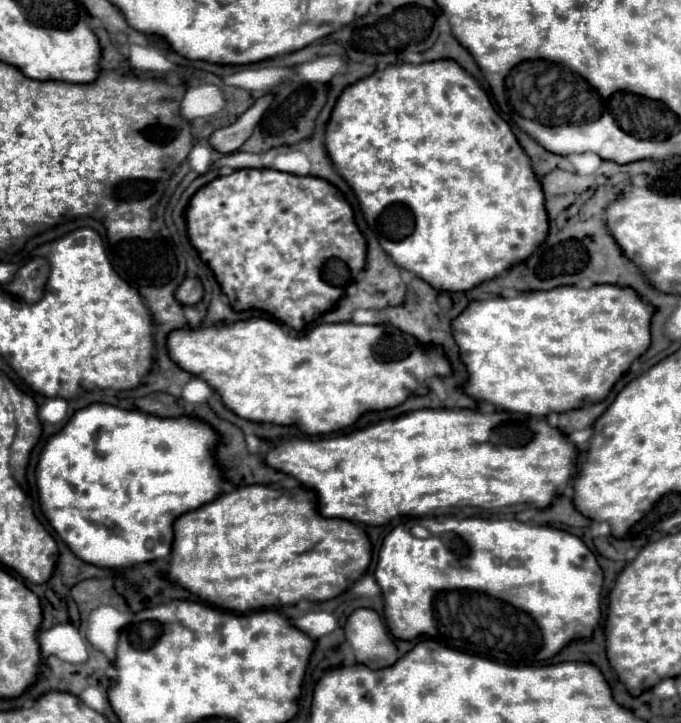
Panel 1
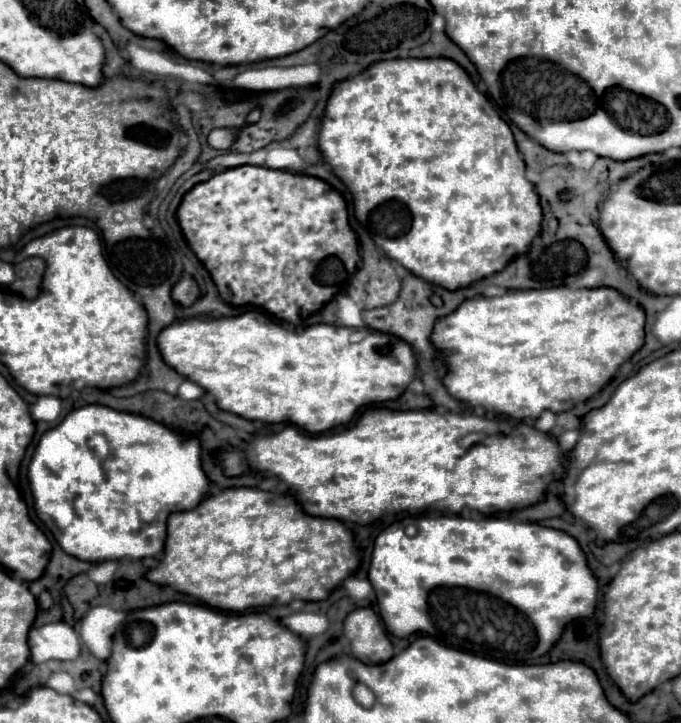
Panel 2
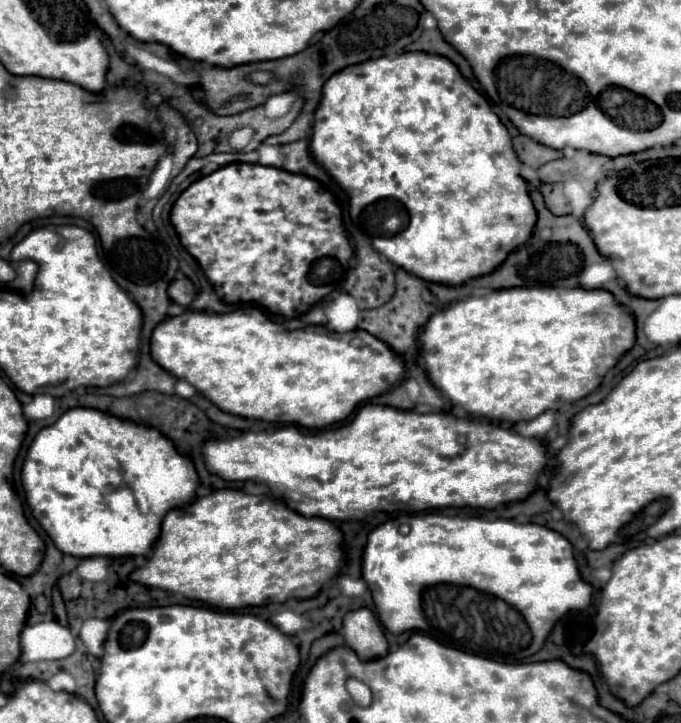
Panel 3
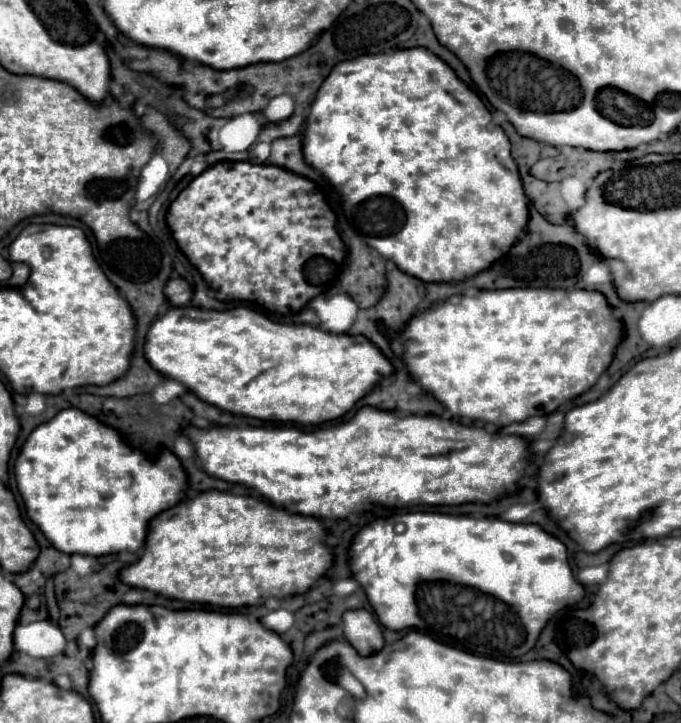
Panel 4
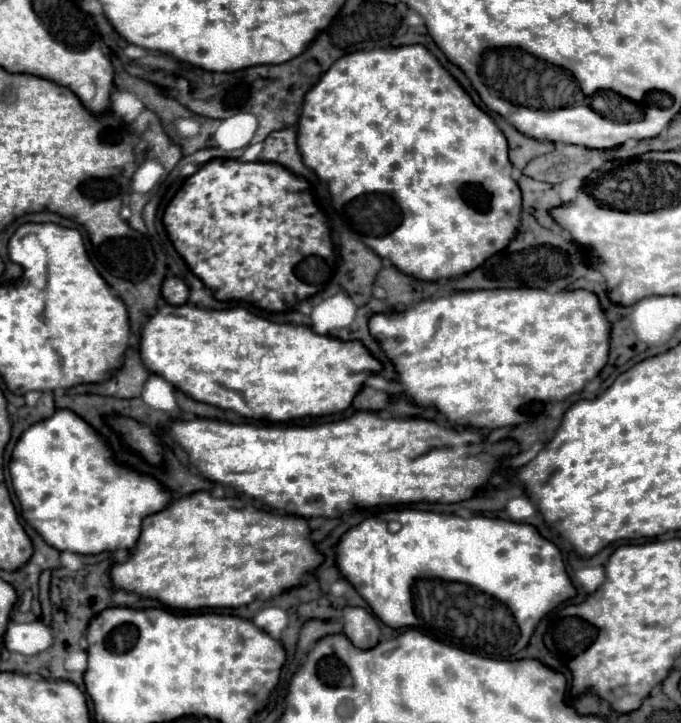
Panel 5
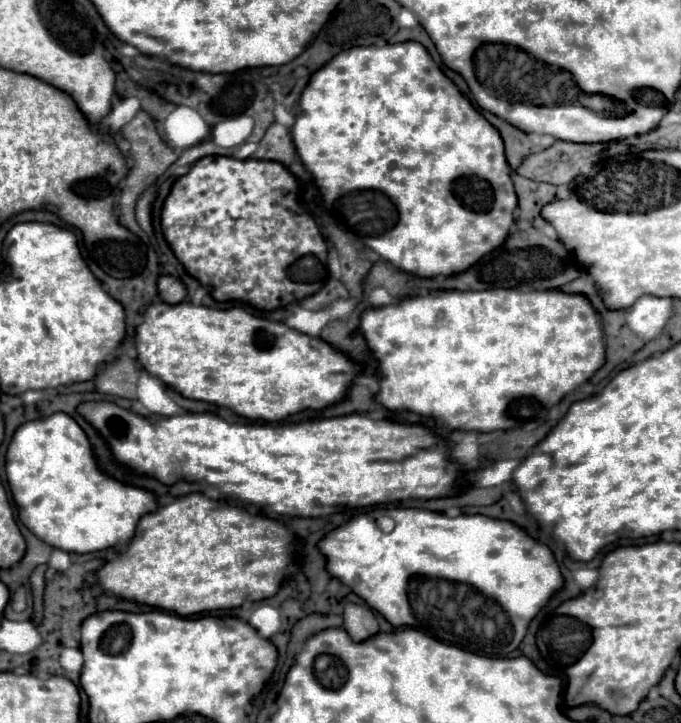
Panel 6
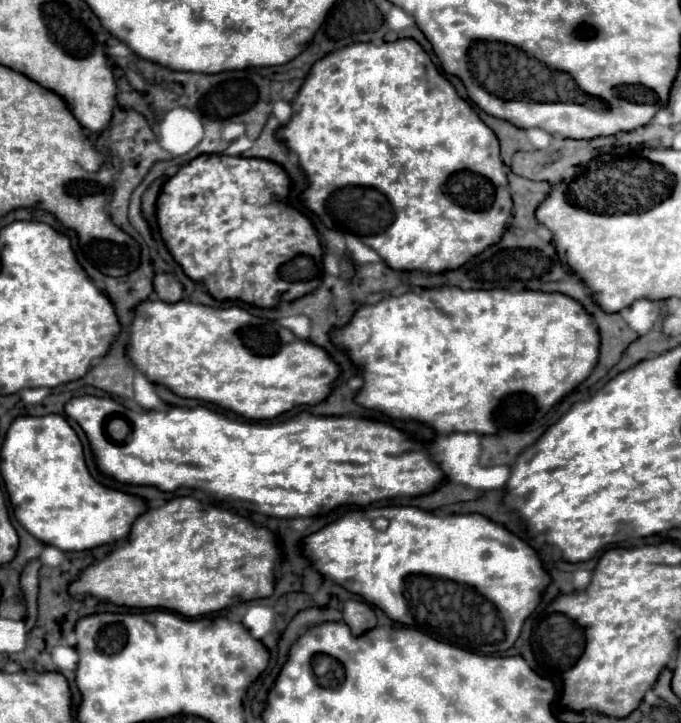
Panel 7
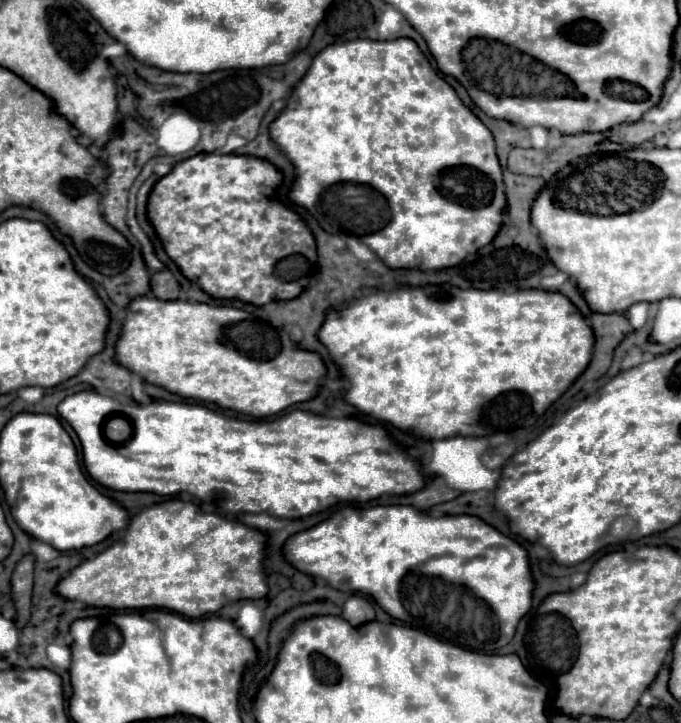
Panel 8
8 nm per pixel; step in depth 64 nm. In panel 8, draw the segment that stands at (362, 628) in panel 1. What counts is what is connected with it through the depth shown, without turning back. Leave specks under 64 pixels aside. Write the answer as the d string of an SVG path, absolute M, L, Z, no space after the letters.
M354 594L344 602L342 618L348 620L352 626L360 626L364 622L374 620L374 606L370 604L370 600L366 596Z

